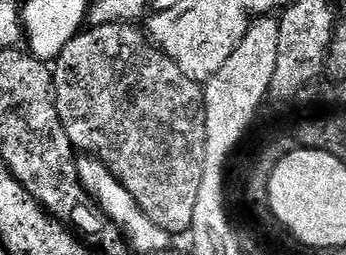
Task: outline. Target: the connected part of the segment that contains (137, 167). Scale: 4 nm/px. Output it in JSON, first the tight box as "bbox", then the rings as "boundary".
{"bbox":[53,22,206,236],"boundary":[[[124,22],[90,26],[78,33],[53,63],[54,99],[64,132],[75,151],[101,160],[132,192],[132,200],[172,236],[185,235],[192,224],[206,151],[206,95],[167,51],[158,49],[145,29]]]}

